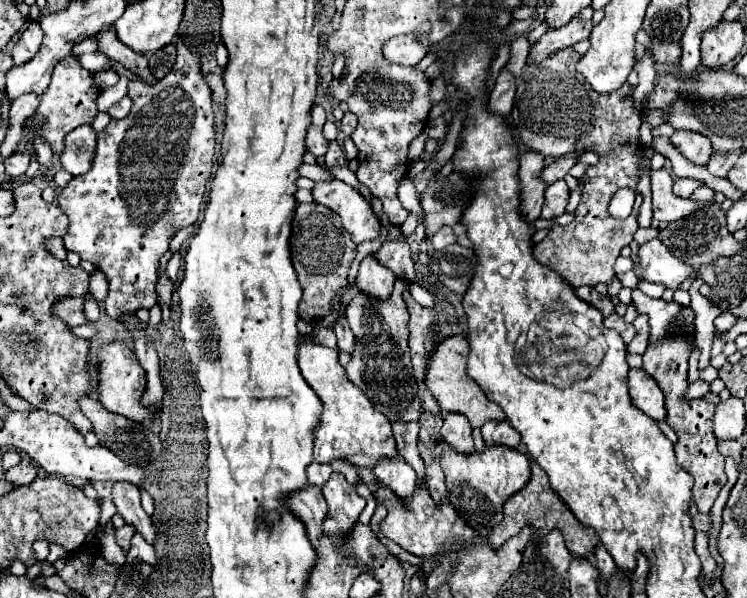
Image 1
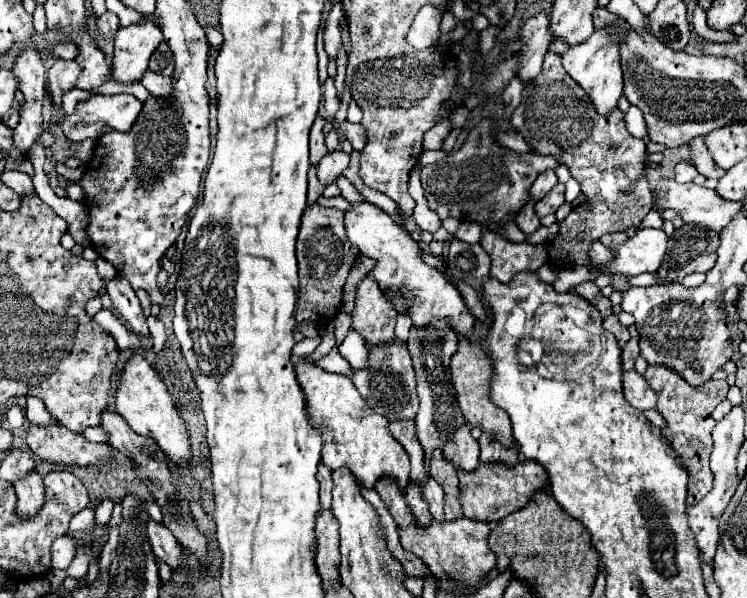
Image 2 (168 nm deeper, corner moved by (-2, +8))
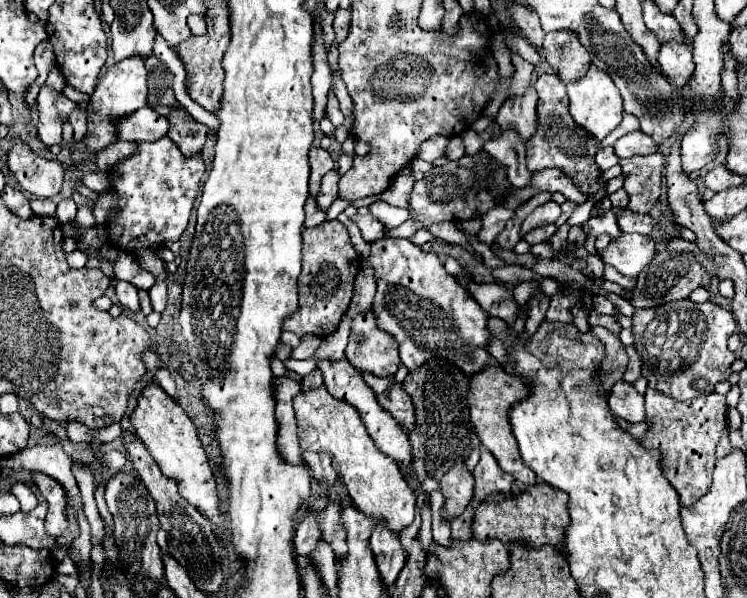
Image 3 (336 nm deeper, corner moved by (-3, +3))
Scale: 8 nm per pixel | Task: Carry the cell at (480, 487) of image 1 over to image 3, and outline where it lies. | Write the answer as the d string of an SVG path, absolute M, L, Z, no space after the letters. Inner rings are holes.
M537 482L519 494L493 494L479 504L473 516L473 536L477 540L523 540L531 546L553 544L563 548L563 528L567 528L567 494L547 482Z

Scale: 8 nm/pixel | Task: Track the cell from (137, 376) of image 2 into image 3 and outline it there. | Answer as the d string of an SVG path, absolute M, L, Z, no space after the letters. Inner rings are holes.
M149 382L139 394L137 406L131 412L129 422L131 422L131 428L135 430L135 434L143 440L143 444L155 458L155 462L159 464L161 472L169 478L175 478L175 482L179 486L179 494L189 504L193 504L197 510L201 510L201 514L213 522L215 530L223 530L227 526L227 522L219 512L215 478L213 478L211 466L207 462L207 456L201 448L201 442L197 438L197 430L195 430L193 422L189 420L189 416L185 414L185 410L157 382Z

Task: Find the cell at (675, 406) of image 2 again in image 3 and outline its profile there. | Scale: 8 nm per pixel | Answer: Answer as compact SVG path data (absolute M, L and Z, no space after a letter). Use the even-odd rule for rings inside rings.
M647 388L645 392L645 422L649 424L649 430L641 444L663 454L667 480L677 488L683 506L695 504L703 492L709 492L711 472L715 466L715 458L709 458L709 452L715 452L721 430L727 424L725 412L725 396L717 392L700 396L696 402L679 402L655 388Z

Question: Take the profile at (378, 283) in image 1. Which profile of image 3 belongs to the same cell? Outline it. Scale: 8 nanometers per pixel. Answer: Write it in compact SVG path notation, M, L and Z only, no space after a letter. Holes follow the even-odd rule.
M373 310L353 318L345 356L357 370L369 370L375 376L393 376L399 366L397 340L379 328Z

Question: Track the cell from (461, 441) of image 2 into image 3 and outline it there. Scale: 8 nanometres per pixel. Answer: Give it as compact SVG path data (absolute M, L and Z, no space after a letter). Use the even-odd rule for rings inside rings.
M465 462L455 464L441 480L441 494L445 496L445 516L447 520L453 520L455 516L459 516L465 506L469 504L469 500L473 498L473 484L475 484L475 476L471 474L471 470L467 468Z

